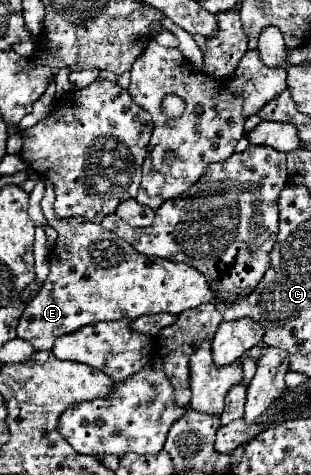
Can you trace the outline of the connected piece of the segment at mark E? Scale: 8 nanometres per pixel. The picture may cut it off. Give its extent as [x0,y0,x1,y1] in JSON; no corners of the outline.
[17,181,215,351]

